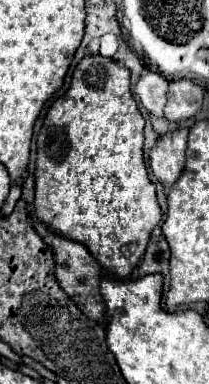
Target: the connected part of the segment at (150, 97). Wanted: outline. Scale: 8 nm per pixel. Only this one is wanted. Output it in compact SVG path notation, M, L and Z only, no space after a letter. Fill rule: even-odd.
M145 70L141 74L141 80L137 82L137 88L135 88L141 104L155 118L163 118L167 90L169 90L169 80L165 80L161 74L151 72L151 70Z

